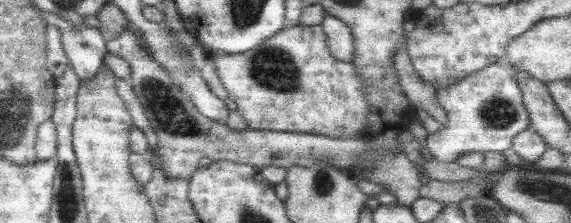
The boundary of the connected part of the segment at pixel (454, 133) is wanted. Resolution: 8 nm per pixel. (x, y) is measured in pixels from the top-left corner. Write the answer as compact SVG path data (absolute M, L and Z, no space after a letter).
M493 63L455 83L437 88L436 96L446 111L447 123L426 138L425 149L433 158L451 163L462 153L502 152L512 147L513 138L530 128L529 114L514 74L504 63Z

